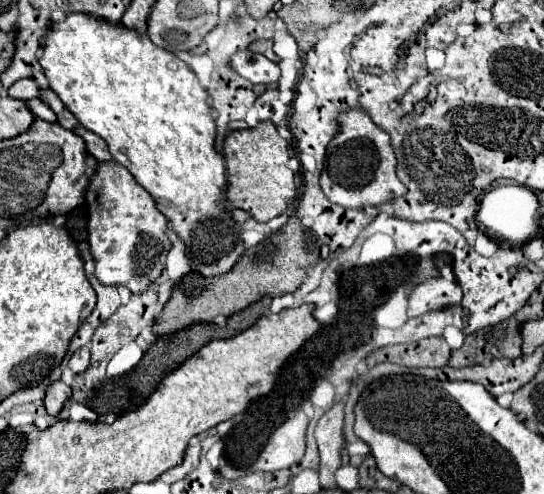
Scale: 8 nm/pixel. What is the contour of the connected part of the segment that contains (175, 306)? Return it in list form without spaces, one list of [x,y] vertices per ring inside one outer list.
[[[293,212],[289,222],[279,232],[275,232],[275,240],[271,236],[271,238],[265,238],[263,242],[259,242],[253,248],[253,256],[243,254],[241,260],[227,274],[219,274],[219,276],[211,276],[211,278],[205,278],[199,272],[187,274],[173,288],[169,302],[165,304],[163,312],[157,316],[157,320],[153,324],[153,334],[155,336],[171,334],[189,324],[213,322],[217,316],[231,316],[231,314],[247,308],[249,304],[261,300],[263,294],[265,296],[283,296],[283,294],[295,292],[301,286],[301,280],[303,280],[307,268],[319,260],[321,242],[317,240],[317,236],[313,236],[311,232],[307,234],[307,232],[309,230],[303,228],[301,220]]]

